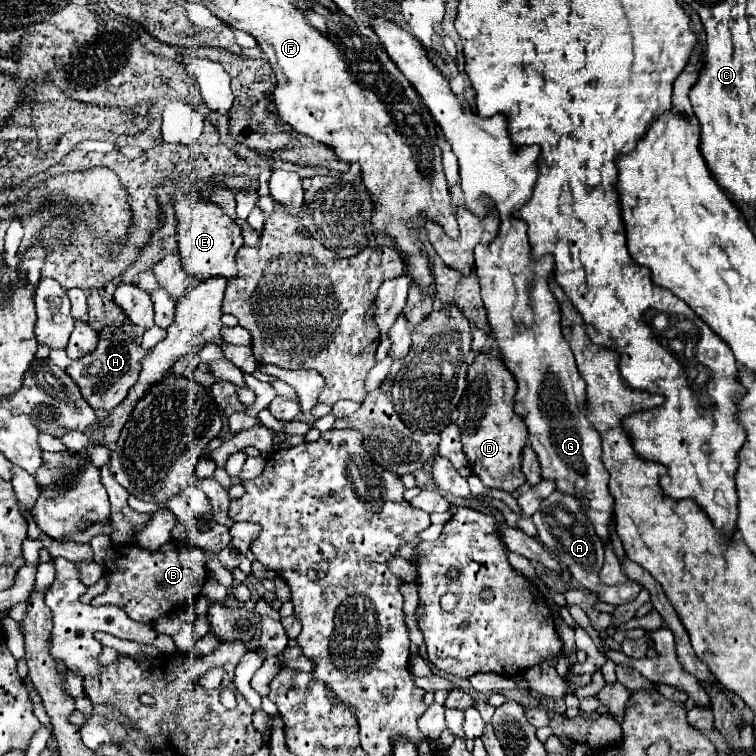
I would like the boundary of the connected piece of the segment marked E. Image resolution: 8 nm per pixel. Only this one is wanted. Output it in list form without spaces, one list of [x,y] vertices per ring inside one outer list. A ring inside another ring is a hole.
[[[176,185],[170,191],[170,199],[174,201],[178,219],[178,251],[182,255],[186,273],[194,275],[198,281],[212,275],[222,275],[226,279],[236,277],[234,257],[244,245],[240,225],[232,217],[228,217],[218,203],[210,201],[198,191],[184,191],[184,187]]]

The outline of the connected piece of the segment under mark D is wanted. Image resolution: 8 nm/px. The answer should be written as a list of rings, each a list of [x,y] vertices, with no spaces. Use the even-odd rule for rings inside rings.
[[[480,351],[474,355],[468,367],[466,381],[468,387],[458,405],[458,427],[472,473],[478,475],[488,487],[514,493],[526,481],[520,469],[520,457],[528,435],[528,427],[516,417],[516,411],[512,409],[512,401],[516,397],[516,379],[512,379],[512,373],[504,369],[504,361],[500,361],[498,351]]]

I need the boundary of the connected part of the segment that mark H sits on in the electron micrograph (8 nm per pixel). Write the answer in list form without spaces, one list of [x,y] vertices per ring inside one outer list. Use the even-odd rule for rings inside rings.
[[[104,327],[98,333],[96,349],[84,355],[82,359],[72,361],[66,367],[66,373],[80,387],[80,393],[84,395],[84,399],[94,411],[110,411],[112,409],[112,385],[134,385],[140,373],[140,361],[144,359],[144,353],[148,353],[148,349],[138,345],[134,337],[126,333],[124,329]]]

